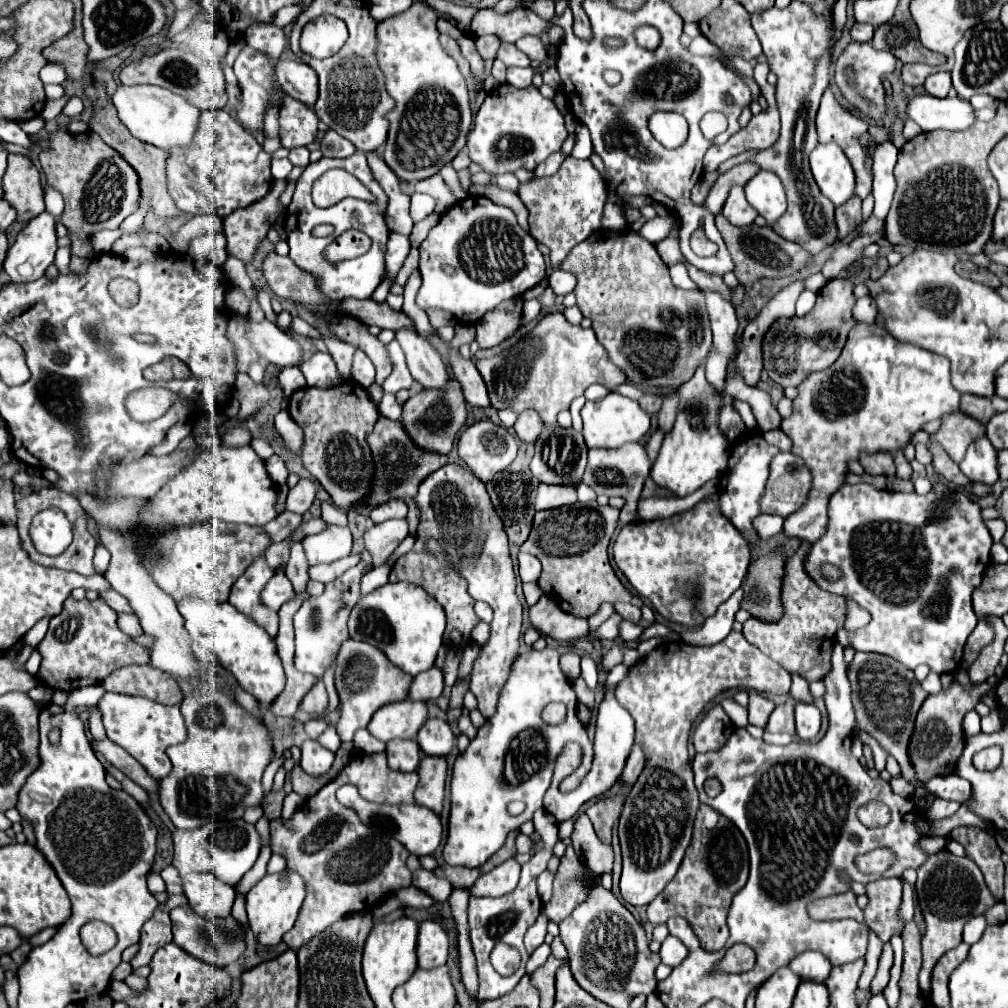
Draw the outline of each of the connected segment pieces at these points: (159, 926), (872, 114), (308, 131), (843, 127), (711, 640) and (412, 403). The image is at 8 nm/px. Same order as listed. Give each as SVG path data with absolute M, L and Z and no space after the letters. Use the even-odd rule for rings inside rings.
M168 893L168 901L162 903L155 910L152 918L142 927L142 937L140 937L140 951L138 955L130 961L132 969L138 969L142 965L148 965L152 961L152 955L173 941L172 922L169 911L172 907L184 905L186 897L184 895L172 895Z
M850 43L844 53L838 57L836 61L836 71L834 71L834 79L836 79L836 85L840 87L842 95L854 105L860 109L860 113L864 113L866 117L870 119L876 119L880 121L884 117L884 111L886 111L886 103L884 103L884 87L882 87L882 81L896 71L896 63L898 59L888 53L888 51L878 51L872 47L872 43ZM846 69L852 69L854 71L854 83L848 81L846 77Z
M288 97L284 99L280 115L284 115L284 139L280 139L282 147L292 149L314 141L318 131L318 115L310 105Z
M828 87L824 91L824 95L822 95L822 103L820 103L818 117L816 117L816 127L818 127L818 141L820 143L834 141L834 143L838 143L846 151L846 157L850 159L850 163L854 167L854 173L856 173L856 195L860 199L866 199L870 195L870 191L872 191L872 173L866 169L866 151L860 147L860 135L866 133L870 125L866 121L862 121L860 117L856 117L854 113L850 113L848 109L844 109L836 101L832 89Z
M744 585L738 591L734 591L732 597L724 605L720 605L716 615L708 617L702 627L682 633L682 639L688 643L696 643L696 645L714 645L714 643L722 641L732 631L734 615L742 603L742 589L744 589Z
M452 379L452 391L424 389L406 401L402 411L402 425L408 437L414 441L414 445L422 451L430 451L438 455L448 455L452 451L454 437L462 429L464 421L466 421L466 407L456 379Z

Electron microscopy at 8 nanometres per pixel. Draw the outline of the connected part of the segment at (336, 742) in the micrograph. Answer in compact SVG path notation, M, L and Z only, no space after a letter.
M330 725L328 731L324 731L324 735L318 737L318 741L320 741L324 747L328 747L330 751L338 751L338 747L340 747L340 737L336 735L334 725Z

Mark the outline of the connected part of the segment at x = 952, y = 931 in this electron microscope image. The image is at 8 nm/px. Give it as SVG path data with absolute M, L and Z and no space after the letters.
M948 849L934 853L928 857L928 861L918 869L918 881L916 881L916 893L920 901L920 909L926 923L926 933L922 937L922 955L924 965L920 969L920 989L928 997L930 995L930 979L932 969L938 963L938 959L952 947L956 947L962 941L962 927L968 919L976 915L984 915L990 907L994 907L998 901L990 893L990 889L984 883L984 877L976 863L964 857L954 857Z

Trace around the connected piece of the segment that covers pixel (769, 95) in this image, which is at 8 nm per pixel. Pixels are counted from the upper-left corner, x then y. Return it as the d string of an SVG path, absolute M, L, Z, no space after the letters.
M768 61L758 63L754 67L754 73L756 73L758 87L768 101L768 109L754 115L742 131L732 135L732 139L728 139L728 143L712 145L708 149L708 153L704 155L704 171L716 171L722 161L726 161L734 155L740 155L750 149L766 149L777 141L781 128L780 113L778 105L776 105L775 86L768 85L768 81L766 81L766 77L770 73Z

